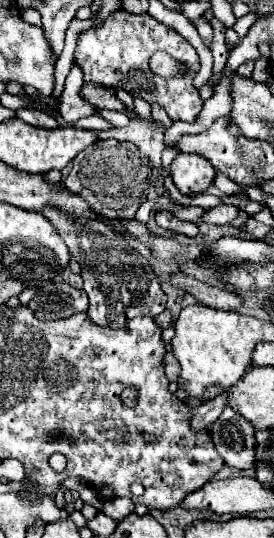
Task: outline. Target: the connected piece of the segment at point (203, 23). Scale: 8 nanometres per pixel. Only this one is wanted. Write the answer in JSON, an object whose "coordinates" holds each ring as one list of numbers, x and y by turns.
{"coordinates":[[200,16,200,18,192,20,192,24,198,30,200,38,206,42,206,46,210,46,210,42,212,42,212,26,210,26,210,22,204,16]]}

